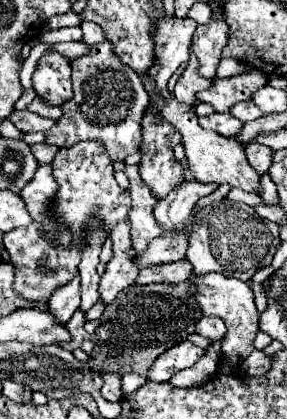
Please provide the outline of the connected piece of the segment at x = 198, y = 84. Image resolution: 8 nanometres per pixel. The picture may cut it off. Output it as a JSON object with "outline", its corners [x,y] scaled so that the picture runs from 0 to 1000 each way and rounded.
{"outline":[[[666,126],[666,146],[659,146],[659,155],[645,160],[638,179],[624,184],[624,193],[617,193],[617,203],[610,203],[610,217],[603,217],[603,232],[610,232],[624,246],[666,255],[666,265],[679,265],[679,227],[686,227],[693,217],[728,212],[735,203],[742,203],[735,189],[686,184],[686,141],[679,141],[672,126]]]}

